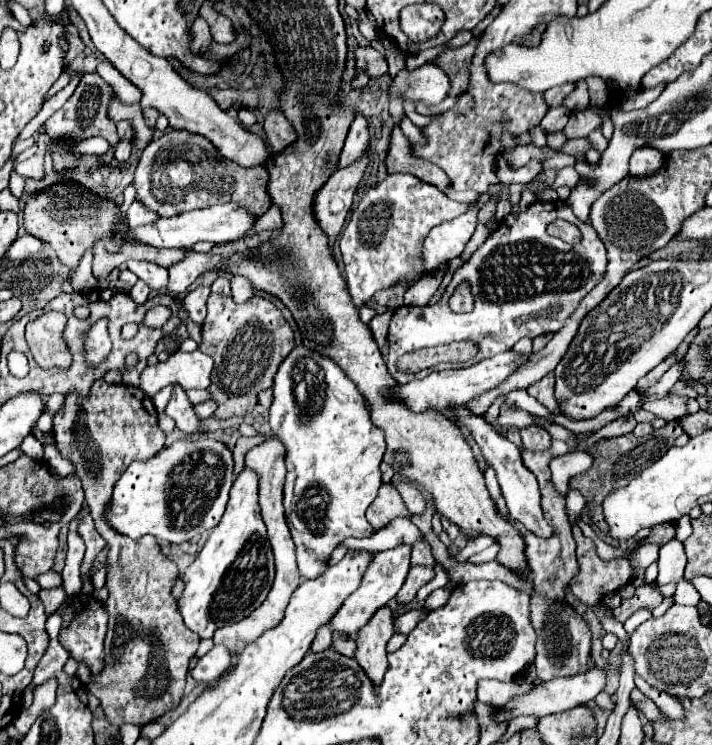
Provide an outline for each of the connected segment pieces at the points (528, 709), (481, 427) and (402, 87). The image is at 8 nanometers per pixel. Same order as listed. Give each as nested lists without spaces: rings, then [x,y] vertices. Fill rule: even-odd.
[[[590,669],[588,673],[582,673],[582,675],[574,675],[574,677],[562,677],[562,679],[554,679],[554,681],[548,681],[548,683],[540,683],[536,687],[532,687],[530,691],[526,691],[524,695],[514,695],[506,705],[492,705],[492,711],[494,711],[494,721],[496,723],[508,723],[510,719],[514,717],[520,717],[520,715],[532,715],[536,719],[544,717],[544,715],[550,715],[550,713],[560,713],[560,711],[566,711],[566,709],[572,709],[580,703],[588,703],[592,701],[606,685],[606,669]]]
[[[462,405],[450,407],[450,409],[456,413],[458,423],[460,423],[460,425],[466,425],[466,427],[472,431],[472,435],[474,435],[478,447],[482,449],[486,461],[496,469],[496,475],[498,475],[498,481],[500,481],[500,489],[502,489],[502,497],[504,497],[504,501],[506,501],[506,507],[508,507],[510,517],[512,517],[514,521],[520,521],[520,523],[522,523],[530,533],[534,533],[536,537],[544,537],[544,539],[550,537],[554,529],[546,523],[546,519],[544,519],[544,515],[542,515],[538,483],[536,483],[536,477],[522,465],[520,449],[518,449],[514,443],[510,443],[504,435],[498,435],[498,433],[494,431],[494,427],[490,427],[490,425],[484,421],[484,417],[472,417],[472,413],[470,413],[466,407],[462,407]]]
[[[426,63],[414,71],[400,71],[392,81],[390,95],[402,95],[414,103],[424,101],[426,105],[438,105],[446,97],[448,87],[446,73],[440,67]]]

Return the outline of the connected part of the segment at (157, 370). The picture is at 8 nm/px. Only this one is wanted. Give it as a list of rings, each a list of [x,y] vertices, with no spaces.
[[[200,349],[192,353],[178,351],[166,361],[146,367],[140,375],[140,387],[150,397],[172,383],[180,383],[182,389],[208,389],[210,373],[214,369],[212,363],[214,361]]]

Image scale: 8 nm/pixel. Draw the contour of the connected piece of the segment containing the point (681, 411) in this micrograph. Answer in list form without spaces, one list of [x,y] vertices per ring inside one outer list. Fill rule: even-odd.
[[[668,393],[664,399],[656,399],[656,401],[644,403],[644,407],[646,407],[646,411],[654,413],[656,417],[662,417],[666,421],[676,421],[676,419],[682,419],[688,413],[686,401],[688,401],[688,397],[680,397],[676,393]]]

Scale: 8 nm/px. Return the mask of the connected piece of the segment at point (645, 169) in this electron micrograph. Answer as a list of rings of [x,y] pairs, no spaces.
[[[640,147],[632,153],[630,159],[630,175],[636,177],[648,177],[650,173],[654,173],[658,169],[658,165],[662,165],[664,155],[658,153],[658,149],[654,147]]]

